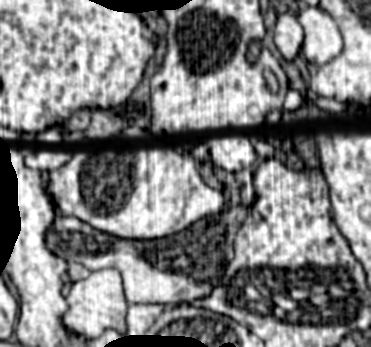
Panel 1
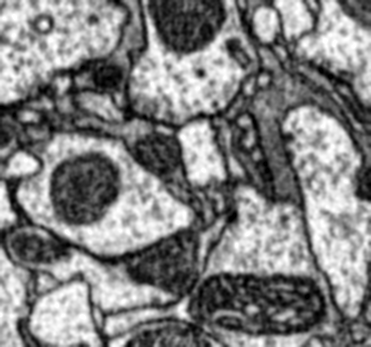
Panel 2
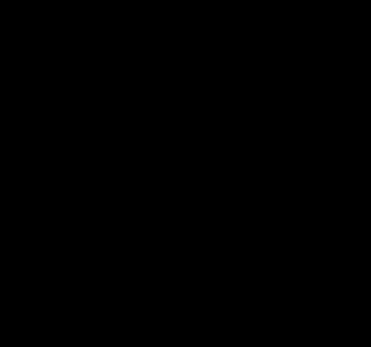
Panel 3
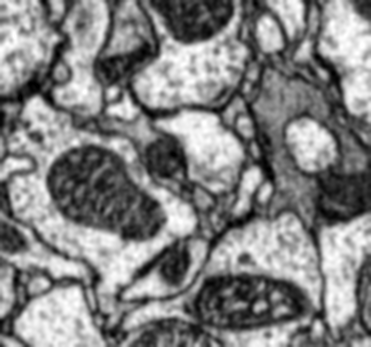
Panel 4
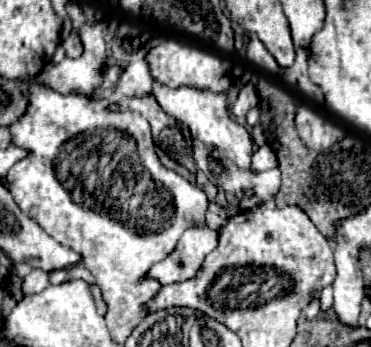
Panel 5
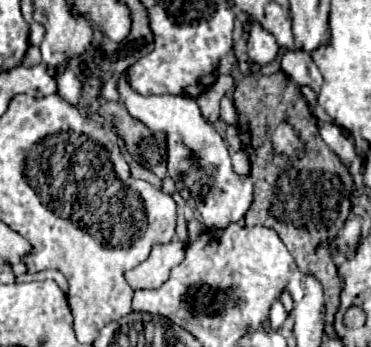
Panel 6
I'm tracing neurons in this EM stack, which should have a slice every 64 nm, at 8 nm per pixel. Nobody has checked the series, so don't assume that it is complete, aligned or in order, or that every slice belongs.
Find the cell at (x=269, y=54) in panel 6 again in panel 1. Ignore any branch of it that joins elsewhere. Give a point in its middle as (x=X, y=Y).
(x=289, y=35)

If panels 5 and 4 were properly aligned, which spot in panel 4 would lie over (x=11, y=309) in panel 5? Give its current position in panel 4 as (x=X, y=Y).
(x=9, y=312)

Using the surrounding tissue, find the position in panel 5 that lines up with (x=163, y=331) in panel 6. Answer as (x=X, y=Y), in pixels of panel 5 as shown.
(x=198, y=323)

